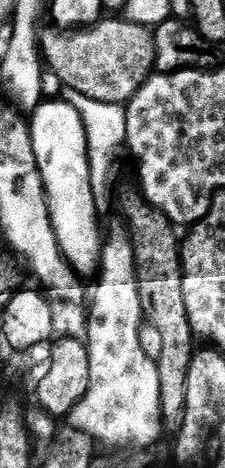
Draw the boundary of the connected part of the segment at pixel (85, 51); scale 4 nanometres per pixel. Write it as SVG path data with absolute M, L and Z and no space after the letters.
M104 17L83 29L52 30L56 31L45 35L43 32L38 39L47 70L52 70L65 88L77 90L94 101L127 104L144 80L153 74L153 32L147 26L120 17Z

